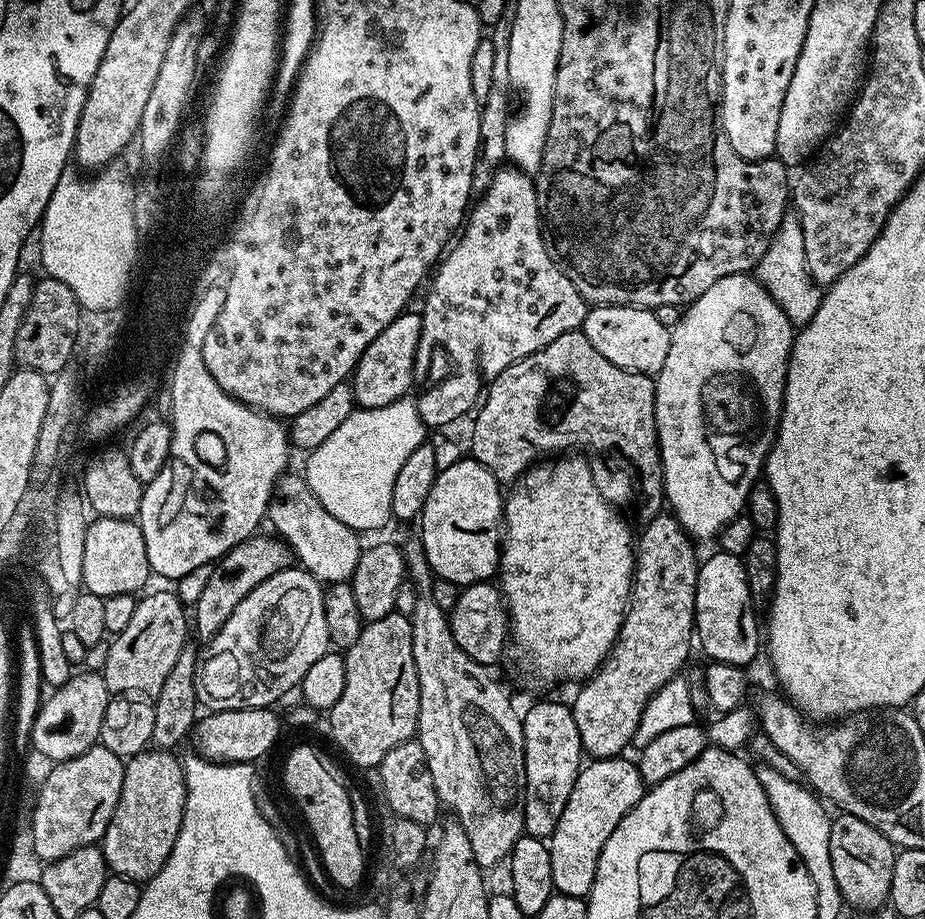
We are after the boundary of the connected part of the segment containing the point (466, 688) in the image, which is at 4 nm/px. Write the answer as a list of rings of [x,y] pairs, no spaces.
[[[412,540],[406,546],[403,545],[402,551],[405,558],[405,571],[412,585],[415,586],[415,604],[414,614],[410,617],[412,622],[412,645],[414,646],[414,666],[418,670],[418,682],[420,683],[420,717],[416,723],[418,739],[422,750],[426,750],[426,762],[430,766],[430,774],[434,778],[434,790],[438,794],[441,805],[445,809],[448,808],[453,812],[455,823],[462,826],[462,830],[466,834],[466,838],[470,838],[470,850],[474,850],[474,858],[480,863],[481,869],[489,870],[496,863],[507,861],[512,854],[512,848],[518,842],[518,838],[524,832],[524,787],[526,786],[526,770],[524,769],[524,721],[521,713],[516,713],[516,708],[512,705],[510,697],[504,693],[504,688],[491,676],[489,669],[485,665],[474,662],[474,658],[470,658],[466,654],[466,650],[462,650],[462,646],[458,646],[458,642],[454,642],[452,631],[448,625],[448,613],[442,611],[434,602],[433,582],[434,573],[429,566],[428,559],[425,556],[425,550],[419,541]]]

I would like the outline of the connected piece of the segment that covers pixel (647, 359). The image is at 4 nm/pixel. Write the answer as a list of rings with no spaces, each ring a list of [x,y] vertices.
[[[602,304],[589,307],[582,331],[586,338],[590,338],[594,350],[602,354],[602,358],[610,358],[614,366],[631,372],[660,372],[666,362],[666,354],[670,354],[671,331],[662,326],[662,322],[658,322],[653,309],[638,308],[635,304]]]

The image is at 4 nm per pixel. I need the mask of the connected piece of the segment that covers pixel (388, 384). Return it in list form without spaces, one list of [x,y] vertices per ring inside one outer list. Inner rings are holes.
[[[414,310],[401,312],[390,326],[366,346],[362,358],[358,358],[350,383],[357,407],[380,409],[395,400],[405,399],[414,388],[414,358],[418,354],[418,338],[422,338],[422,318],[420,312]]]

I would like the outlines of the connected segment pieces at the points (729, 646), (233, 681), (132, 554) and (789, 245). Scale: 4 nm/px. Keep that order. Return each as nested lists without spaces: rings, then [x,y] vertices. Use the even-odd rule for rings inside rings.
[[[716,550],[713,551],[714,554],[709,558],[708,561],[703,561],[700,564],[700,573],[698,574],[698,582],[696,583],[696,626],[694,629],[695,639],[698,641],[699,647],[700,644],[704,647],[704,652],[709,657],[709,661],[718,663],[718,664],[739,664],[741,666],[748,666],[748,663],[755,658],[756,655],[761,655],[762,652],[762,628],[756,625],[756,612],[757,609],[752,603],[752,595],[750,594],[750,586],[746,582],[746,570],[744,569],[743,559],[734,554],[726,554],[725,552]]]
[[[299,566],[282,569],[278,574],[266,578],[266,582],[262,582],[254,590],[250,590],[250,594],[246,594],[246,598],[242,598],[242,602],[238,602],[234,614],[230,614],[229,620],[226,621],[226,626],[222,626],[222,630],[218,630],[218,634],[213,640],[207,641],[206,648],[208,648],[208,653],[206,651],[203,653],[196,669],[195,686],[199,703],[208,712],[238,710],[239,708],[266,708],[275,705],[275,700],[282,699],[291,688],[292,691],[299,689],[306,670],[310,670],[310,666],[314,666],[314,662],[318,662],[318,658],[322,658],[324,653],[329,651],[330,641],[328,639],[328,627],[326,626],[326,610],[324,609],[324,588],[320,581]]]
[[[106,518],[93,519],[86,530],[85,557],[82,561],[83,587],[102,597],[136,594],[150,577],[146,542],[135,519]]]
[[[795,214],[785,215],[778,226],[766,254],[755,266],[754,275],[762,287],[768,291],[770,298],[786,310],[786,318],[790,318],[793,326],[803,326],[814,318],[814,310],[818,310],[822,295],[821,285],[810,274],[806,266],[806,241],[802,238],[800,217]]]

